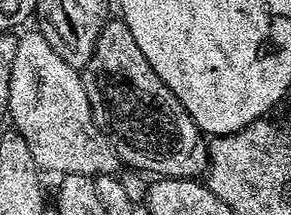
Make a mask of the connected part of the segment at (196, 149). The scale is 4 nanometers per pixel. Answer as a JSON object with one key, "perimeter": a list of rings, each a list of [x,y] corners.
{"perimeter":[[[118,17],[107,20],[106,26],[100,31],[100,39],[96,39],[92,59],[85,69],[81,70],[81,75],[96,127],[100,127],[100,131],[112,143],[123,166],[153,175],[155,178],[176,176],[198,179],[205,174],[210,163],[207,138],[197,123],[190,118],[188,111],[184,111],[180,99],[176,99],[176,95],[172,95],[160,75],[152,71],[152,63],[144,59],[144,51],[140,51],[125,21]]]}

